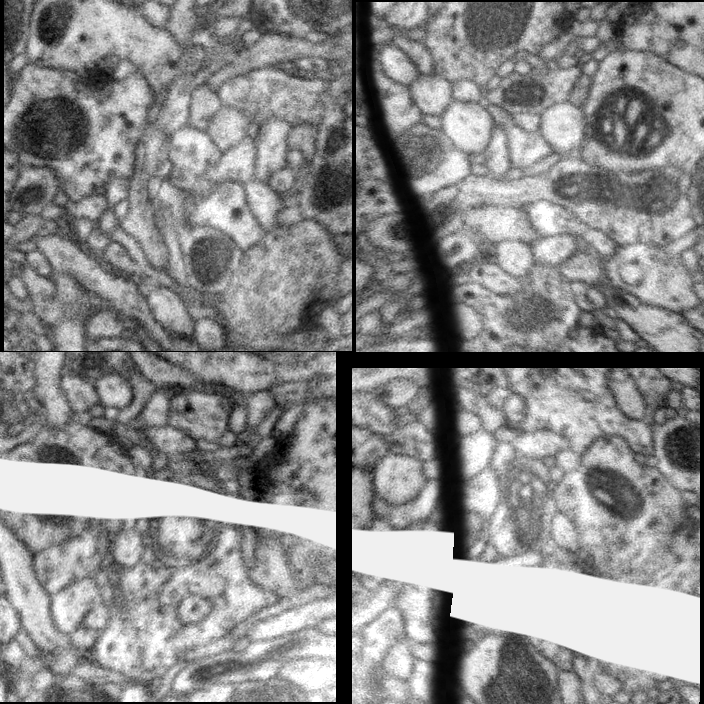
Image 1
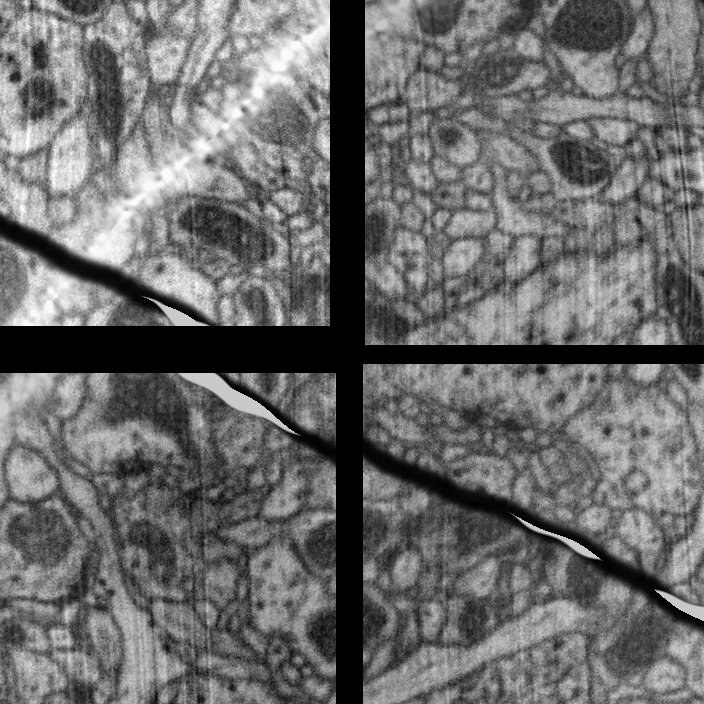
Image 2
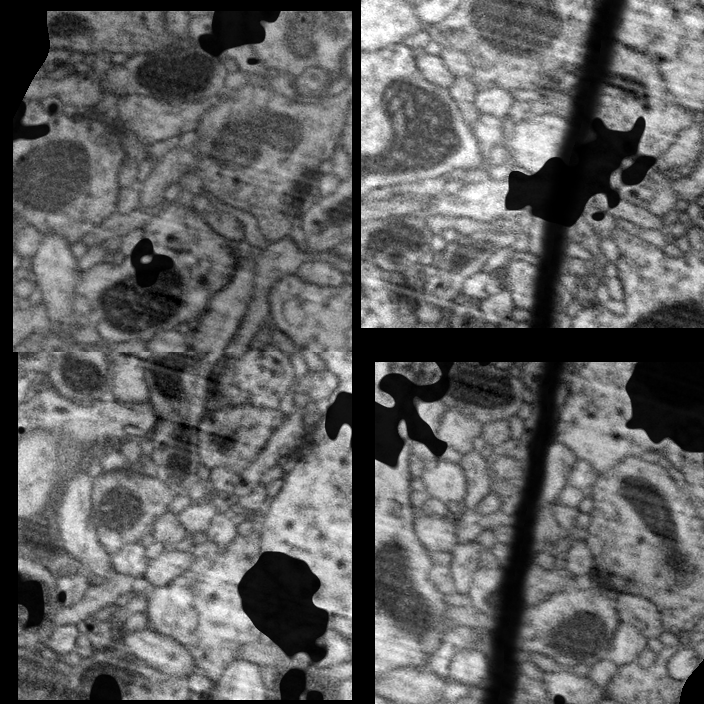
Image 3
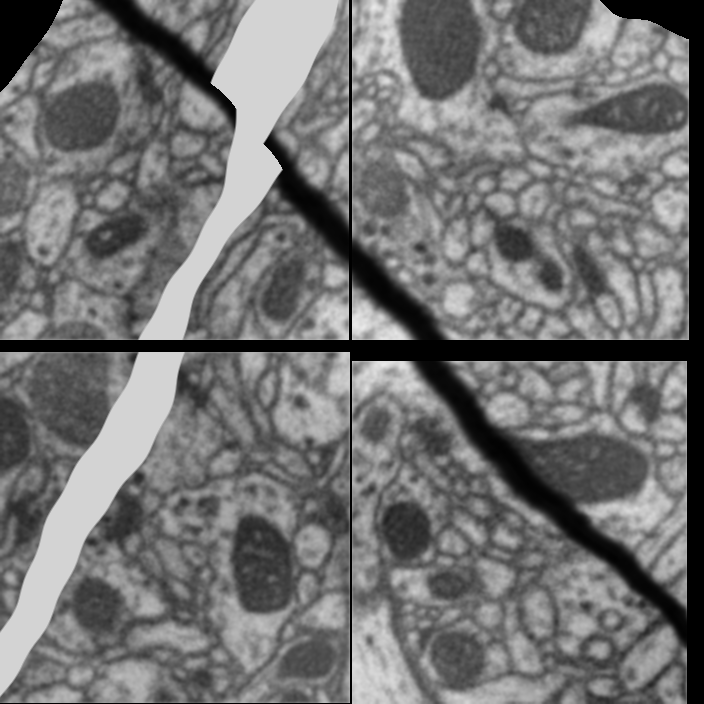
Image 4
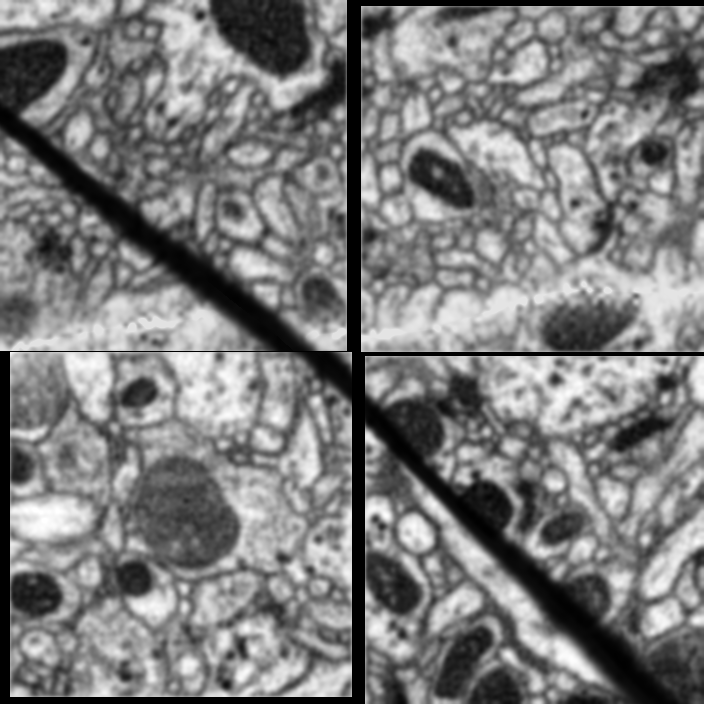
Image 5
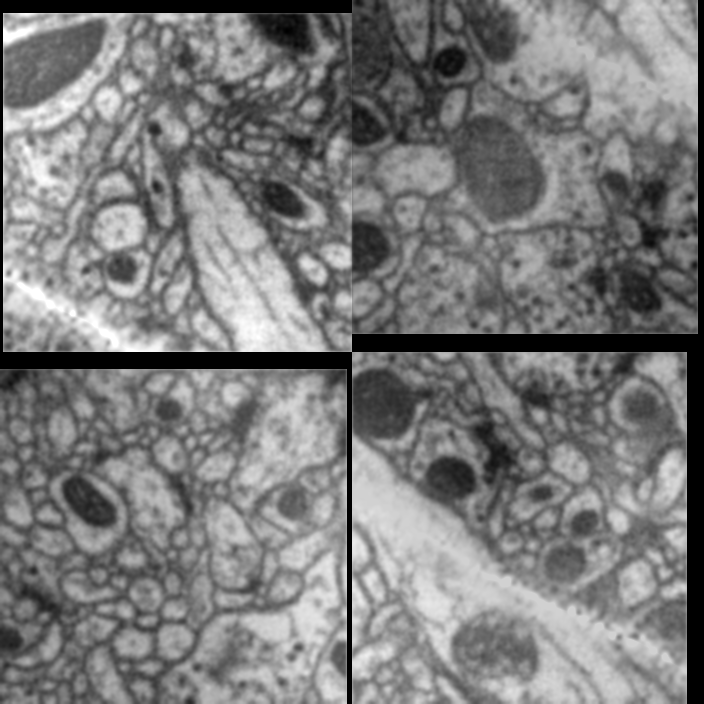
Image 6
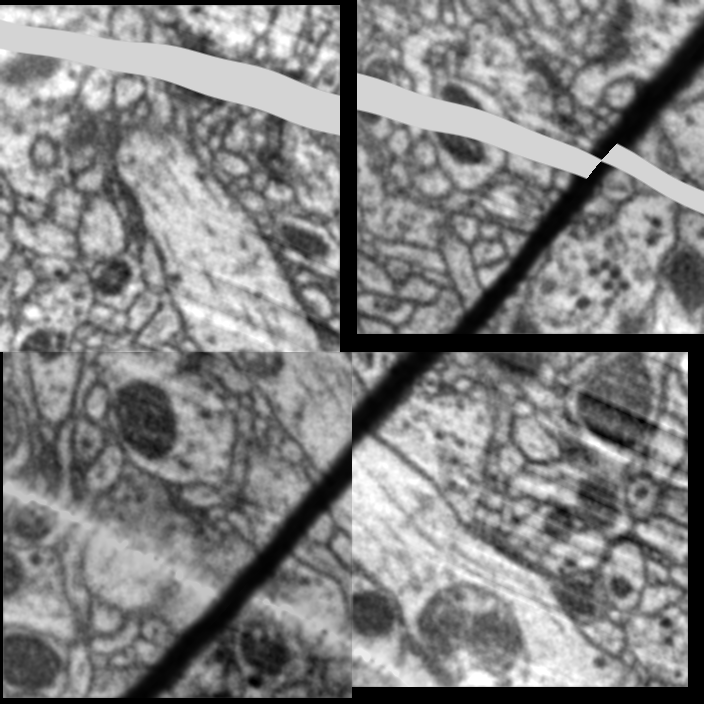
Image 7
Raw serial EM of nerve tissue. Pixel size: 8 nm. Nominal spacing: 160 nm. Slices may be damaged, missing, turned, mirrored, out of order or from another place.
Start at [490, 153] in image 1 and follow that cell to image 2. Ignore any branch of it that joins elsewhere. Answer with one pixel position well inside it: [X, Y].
[212, 181]

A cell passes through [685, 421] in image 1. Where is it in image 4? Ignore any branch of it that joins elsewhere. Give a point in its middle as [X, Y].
[569, 19]

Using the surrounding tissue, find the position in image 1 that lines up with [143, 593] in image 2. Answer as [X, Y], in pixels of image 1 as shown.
[238, 73]

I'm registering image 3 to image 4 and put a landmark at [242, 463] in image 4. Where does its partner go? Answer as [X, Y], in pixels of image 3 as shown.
[242, 259]

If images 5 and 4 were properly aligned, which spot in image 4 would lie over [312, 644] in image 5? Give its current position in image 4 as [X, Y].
[151, 590]

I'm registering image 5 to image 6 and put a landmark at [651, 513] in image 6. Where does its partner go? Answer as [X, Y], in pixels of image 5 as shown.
[685, 541]

